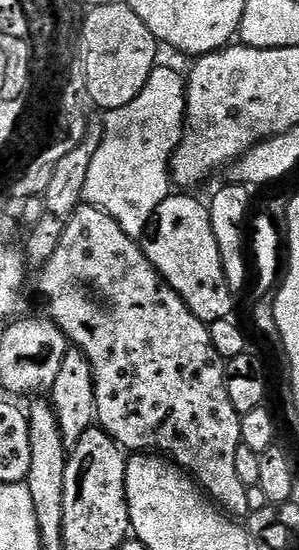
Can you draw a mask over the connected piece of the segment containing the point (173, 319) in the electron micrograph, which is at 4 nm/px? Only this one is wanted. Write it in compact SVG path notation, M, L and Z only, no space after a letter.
M84 203L75 211L73 218L69 218L69 226L65 226L65 234L61 234L61 242L53 258L49 258L47 264L42 265L38 272L39 277L35 280L35 288L39 291L40 298L43 299L43 308L47 311L44 313L67 335L68 341L74 347L82 349L91 363L92 376L95 379L95 414L98 427L108 432L124 450L130 450L135 454L147 454L154 450L170 458L194 477L200 489L226 515L232 518L246 517L249 513L249 494L245 482L241 482L236 469L237 450L243 443L240 414L237 410L233 410L233 402L229 402L229 390L225 390L225 374L227 373L225 361L217 354L213 346L210 327L205 322L201 322L201 318L197 318L197 314L193 314L193 310L185 306L182 298L159 277L159 272L143 253L140 241L134 236L125 234L125 230L121 230L121 226L117 226L117 222L109 214L105 214L93 204Z

